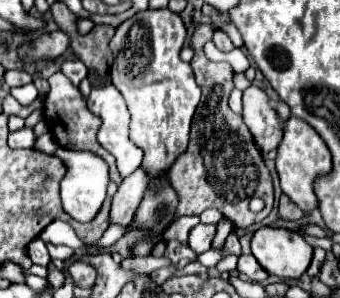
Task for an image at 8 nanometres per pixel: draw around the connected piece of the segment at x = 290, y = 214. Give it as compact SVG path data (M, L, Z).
M283 194L279 200L279 218L299 222L299 220L303 220L303 216L305 216L305 212L301 212L299 206L295 206L295 202L291 202L291 198L287 198Z

